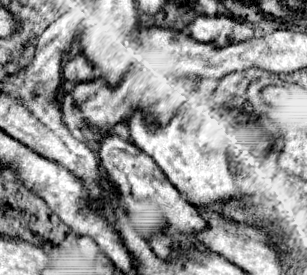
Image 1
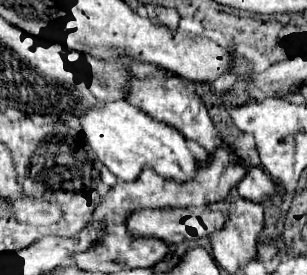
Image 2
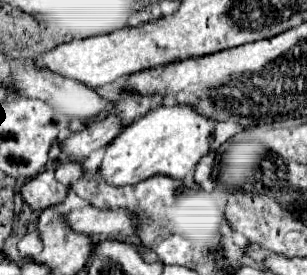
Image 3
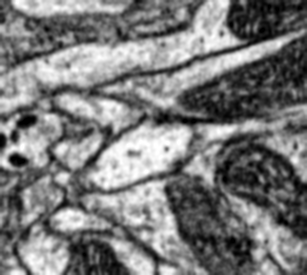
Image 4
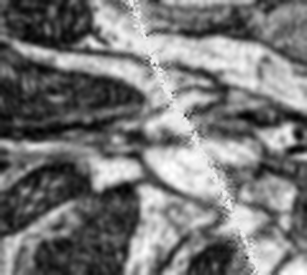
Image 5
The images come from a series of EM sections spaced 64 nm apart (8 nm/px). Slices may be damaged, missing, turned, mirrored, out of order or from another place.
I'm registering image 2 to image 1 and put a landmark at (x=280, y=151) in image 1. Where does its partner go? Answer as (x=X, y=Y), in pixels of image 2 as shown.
(x=26, y=159)

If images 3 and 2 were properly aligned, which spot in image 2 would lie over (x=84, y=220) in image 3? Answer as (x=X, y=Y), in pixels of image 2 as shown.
(x=224, y=224)

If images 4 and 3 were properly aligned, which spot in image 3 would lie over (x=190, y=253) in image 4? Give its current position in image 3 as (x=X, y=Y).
(x=194, y=255)

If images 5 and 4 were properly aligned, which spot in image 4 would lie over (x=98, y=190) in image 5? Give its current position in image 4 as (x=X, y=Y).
(x=214, y=183)

